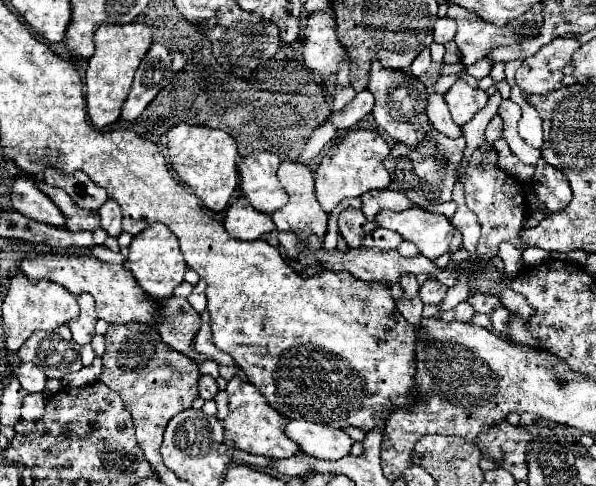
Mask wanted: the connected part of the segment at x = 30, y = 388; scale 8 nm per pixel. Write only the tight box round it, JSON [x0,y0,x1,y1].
[17,362,47,392]

